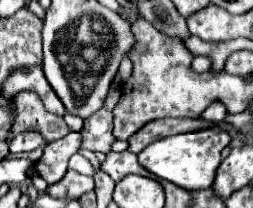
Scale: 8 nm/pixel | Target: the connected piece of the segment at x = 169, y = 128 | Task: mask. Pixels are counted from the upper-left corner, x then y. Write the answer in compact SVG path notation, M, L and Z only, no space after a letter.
M162 118L162 120L154 120L146 126L142 126L128 142L130 142L130 152L138 154L142 152L148 144L172 136L172 134L182 134L182 132L194 132L194 130L202 130L202 128L210 128L214 126L208 120L202 118Z

